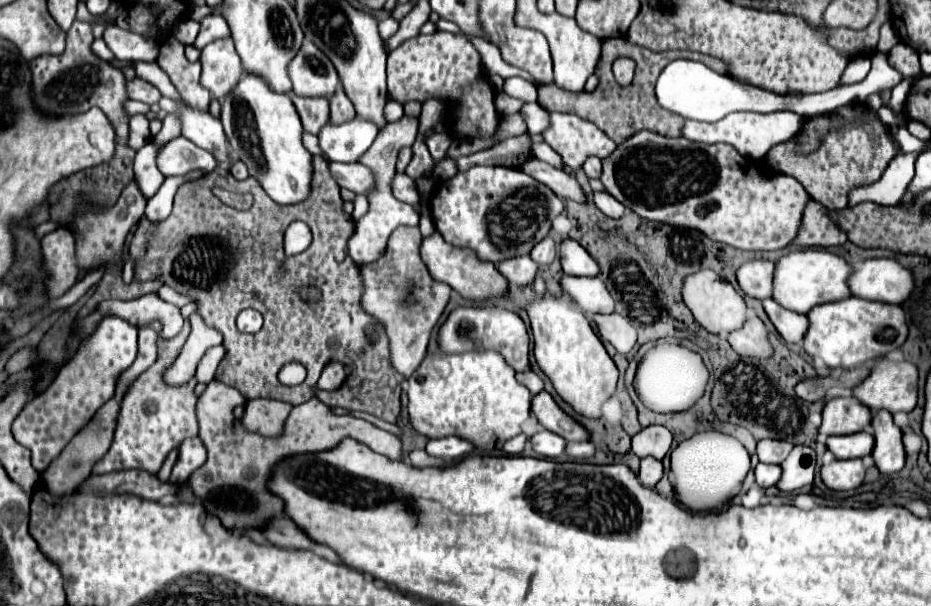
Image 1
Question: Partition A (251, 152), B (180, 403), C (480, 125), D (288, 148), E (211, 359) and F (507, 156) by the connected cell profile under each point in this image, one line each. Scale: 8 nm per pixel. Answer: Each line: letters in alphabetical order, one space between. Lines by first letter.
A D
B
C
E
F

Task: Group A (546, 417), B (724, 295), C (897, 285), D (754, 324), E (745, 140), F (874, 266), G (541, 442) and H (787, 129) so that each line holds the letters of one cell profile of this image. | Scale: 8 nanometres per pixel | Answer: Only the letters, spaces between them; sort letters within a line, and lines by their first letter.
A
B
C F
D
E H
G

